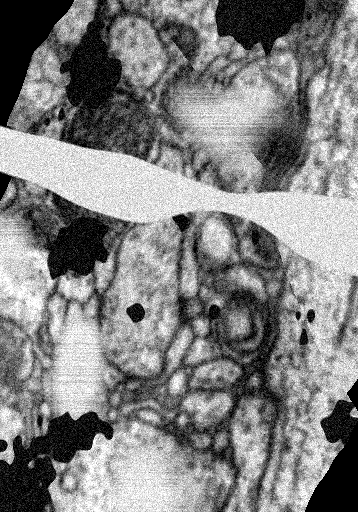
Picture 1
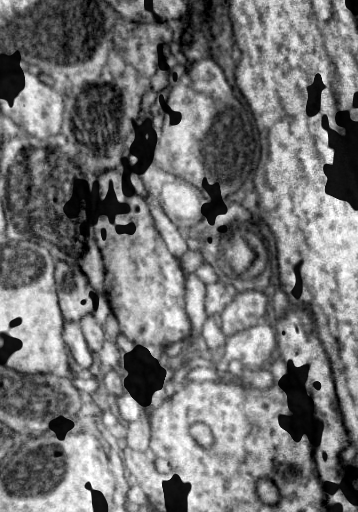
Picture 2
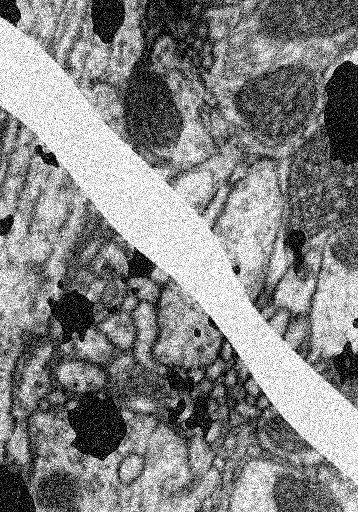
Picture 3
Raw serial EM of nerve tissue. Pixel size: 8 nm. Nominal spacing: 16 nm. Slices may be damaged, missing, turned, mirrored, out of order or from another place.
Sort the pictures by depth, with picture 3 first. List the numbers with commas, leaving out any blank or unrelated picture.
3, 2, 1

